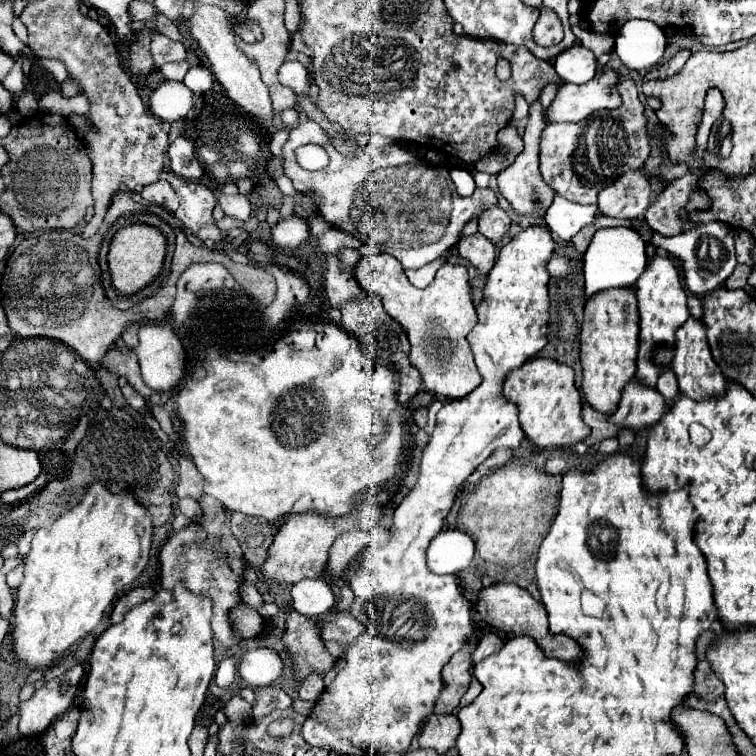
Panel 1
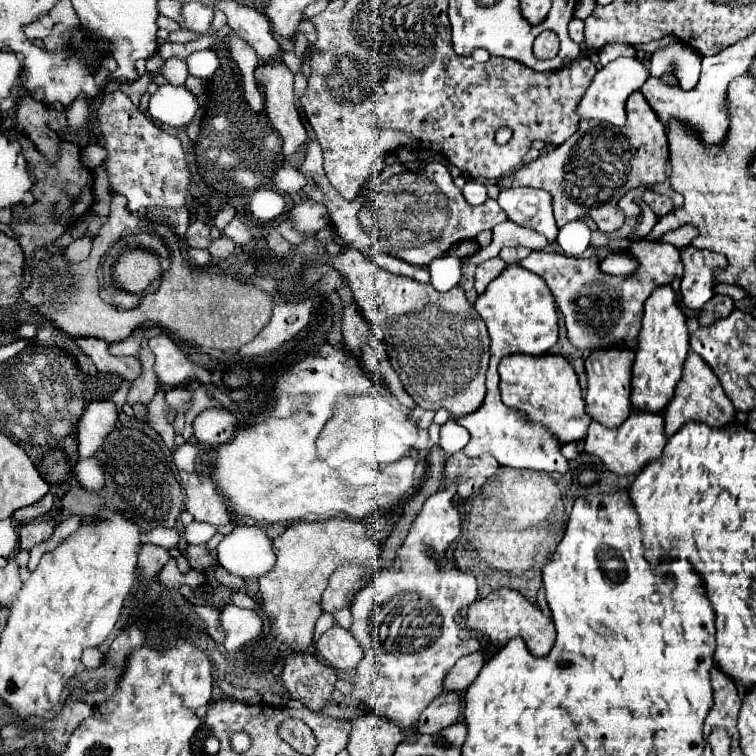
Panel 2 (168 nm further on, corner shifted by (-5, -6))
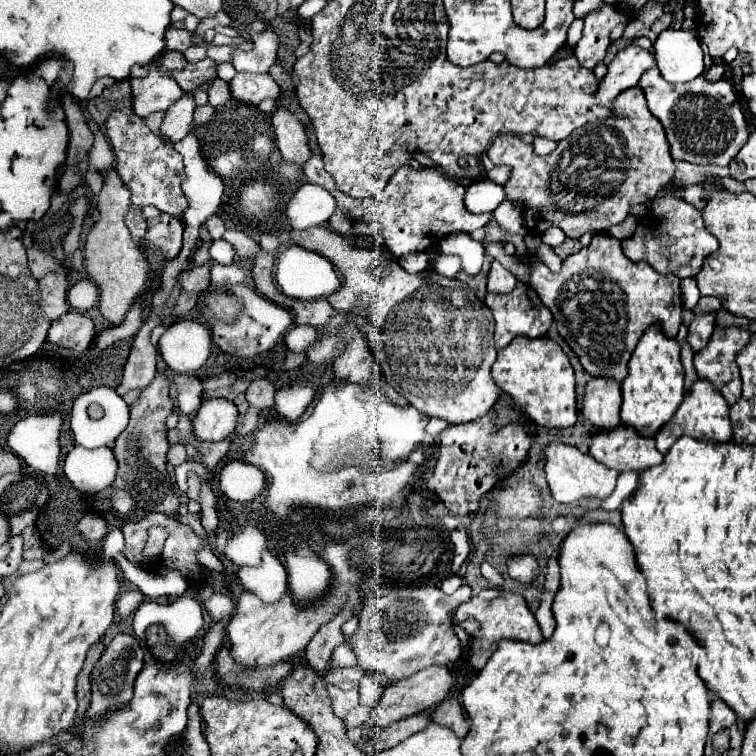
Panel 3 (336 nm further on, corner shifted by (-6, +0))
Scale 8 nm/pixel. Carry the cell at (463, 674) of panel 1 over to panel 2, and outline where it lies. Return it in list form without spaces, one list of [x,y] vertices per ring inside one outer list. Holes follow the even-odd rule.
[[[443,691],[437,695],[419,717],[419,731],[427,735],[437,735],[441,729],[459,721],[461,715],[461,695],[459,691]]]

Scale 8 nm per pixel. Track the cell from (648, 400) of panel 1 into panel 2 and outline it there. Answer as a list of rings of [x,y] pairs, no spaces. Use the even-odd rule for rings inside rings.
[[[633,409],[631,415],[625,419],[625,423],[621,423],[619,427],[613,427],[613,429],[607,429],[601,423],[593,421],[589,425],[589,433],[585,437],[585,451],[599,457],[609,471],[625,475],[625,473],[641,471],[647,461],[661,455],[661,449],[665,447],[665,443],[667,443],[667,435],[665,435],[663,415]]]

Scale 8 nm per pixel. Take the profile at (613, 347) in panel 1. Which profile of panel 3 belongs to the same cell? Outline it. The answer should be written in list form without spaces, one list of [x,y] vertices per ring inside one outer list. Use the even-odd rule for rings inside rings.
[[[590,379],[584,393],[582,417],[596,429],[614,429],[620,425],[620,383],[610,379]]]

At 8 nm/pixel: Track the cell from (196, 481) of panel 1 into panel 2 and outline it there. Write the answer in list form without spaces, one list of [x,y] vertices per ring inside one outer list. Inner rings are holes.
[[[181,473],[179,481],[187,493],[185,509],[195,517],[195,521],[205,521],[215,527],[229,523],[229,513],[219,495],[215,483],[203,473]]]

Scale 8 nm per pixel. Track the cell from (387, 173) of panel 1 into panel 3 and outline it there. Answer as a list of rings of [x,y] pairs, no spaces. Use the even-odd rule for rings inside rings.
[[[314,155],[306,163],[304,175],[306,175],[306,183],[324,187],[336,199],[336,209],[334,209],[334,215],[330,217],[330,227],[334,231],[346,237],[378,235],[394,257],[400,257],[404,253],[426,251],[428,247],[436,245],[442,237],[454,231],[472,233],[488,225],[488,221],[492,219],[492,215],[488,213],[484,215],[468,213],[462,201],[466,189],[460,183],[456,183],[456,179],[450,179],[436,169],[414,171],[408,165],[404,165],[390,179],[384,193],[370,199],[350,199],[348,195],[338,191],[334,185],[334,179],[324,171],[324,161],[320,155]]]

